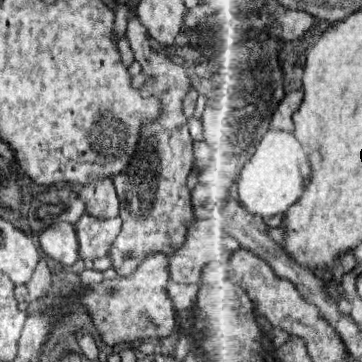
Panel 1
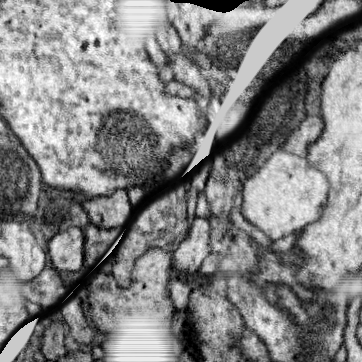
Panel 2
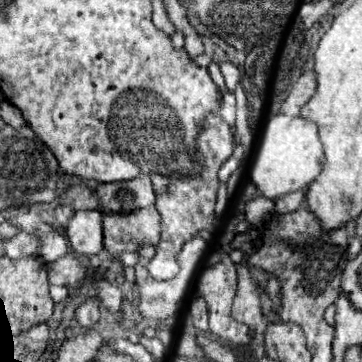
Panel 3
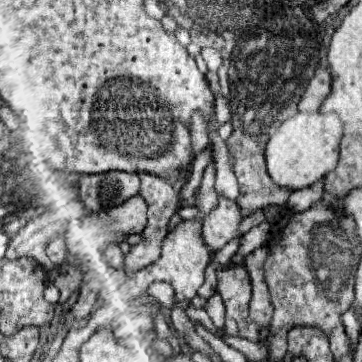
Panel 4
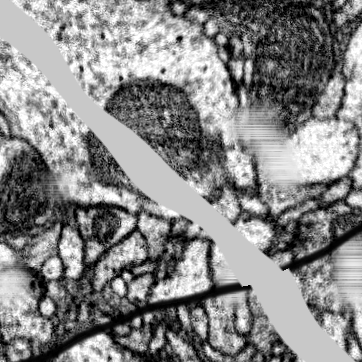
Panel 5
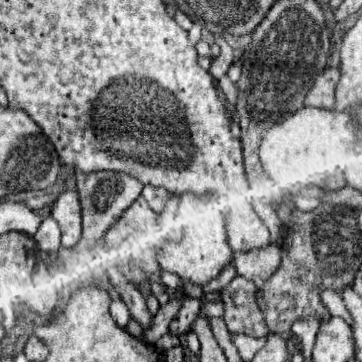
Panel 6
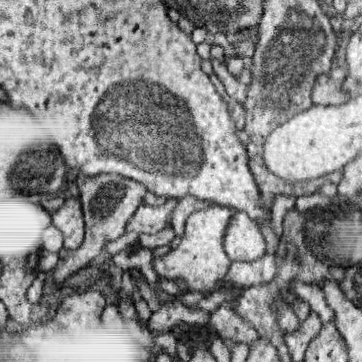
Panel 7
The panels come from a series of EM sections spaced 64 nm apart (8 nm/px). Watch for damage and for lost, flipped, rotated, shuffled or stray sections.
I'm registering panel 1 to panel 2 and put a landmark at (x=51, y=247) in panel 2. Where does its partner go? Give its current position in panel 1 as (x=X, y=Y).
(x=43, y=246)

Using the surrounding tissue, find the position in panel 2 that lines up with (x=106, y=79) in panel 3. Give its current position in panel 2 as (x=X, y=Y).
(x=92, y=96)

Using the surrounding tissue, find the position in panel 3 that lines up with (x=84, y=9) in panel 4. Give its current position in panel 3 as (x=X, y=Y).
(x=100, y=21)

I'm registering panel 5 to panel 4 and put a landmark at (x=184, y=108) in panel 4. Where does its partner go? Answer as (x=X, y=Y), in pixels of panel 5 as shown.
(x=205, y=110)

